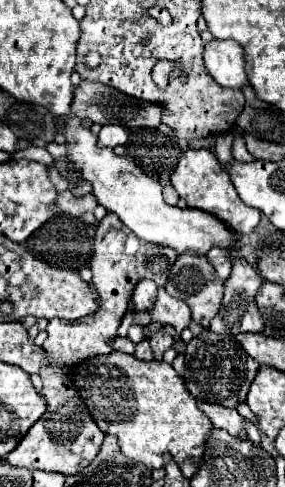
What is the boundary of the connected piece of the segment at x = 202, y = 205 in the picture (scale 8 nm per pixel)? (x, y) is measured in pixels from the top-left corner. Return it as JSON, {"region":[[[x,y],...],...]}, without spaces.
{"region":[[[188,149],[180,157],[178,167],[172,173],[170,181],[172,181],[172,187],[176,189],[176,193],[186,201],[188,207],[194,207],[194,209],[200,209],[200,211],[206,211],[206,213],[218,217],[236,235],[252,233],[260,221],[260,211],[242,203],[230,177],[226,177],[226,173],[222,173],[222,167],[218,165],[216,155],[210,153],[210,149],[196,149],[196,151]]]}

